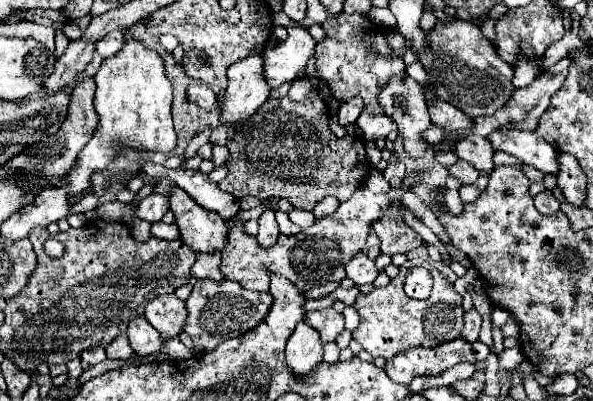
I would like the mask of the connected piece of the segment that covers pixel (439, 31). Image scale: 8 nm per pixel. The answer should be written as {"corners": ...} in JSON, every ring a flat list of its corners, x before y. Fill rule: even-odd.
{"corners":[[437,22,429,32,429,50,421,56,421,64,427,68,427,74,437,88,437,96,457,106,469,118,495,114,517,90,511,84,513,66,501,60,479,26,471,22]]}

